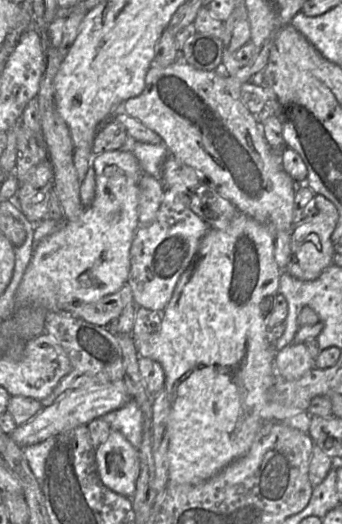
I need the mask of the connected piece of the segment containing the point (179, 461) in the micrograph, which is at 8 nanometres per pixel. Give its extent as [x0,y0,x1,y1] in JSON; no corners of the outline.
[136,212,311,484]

